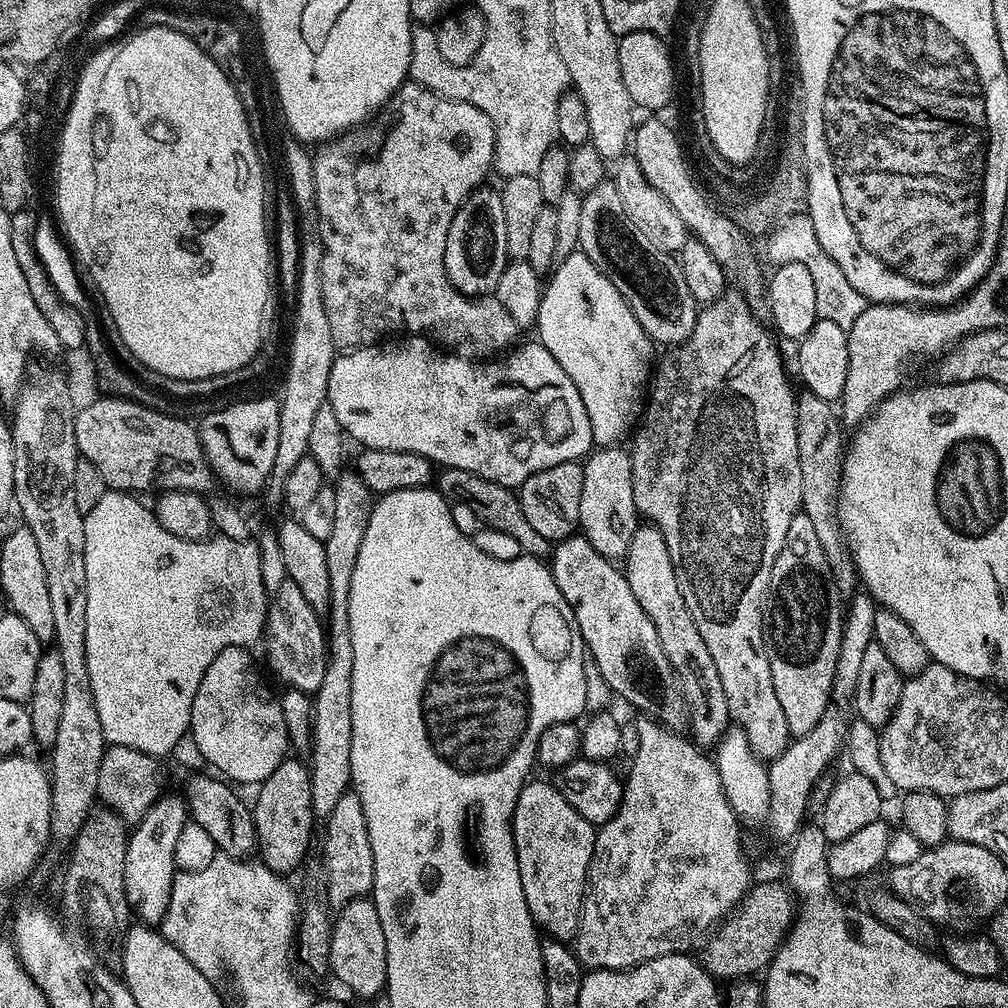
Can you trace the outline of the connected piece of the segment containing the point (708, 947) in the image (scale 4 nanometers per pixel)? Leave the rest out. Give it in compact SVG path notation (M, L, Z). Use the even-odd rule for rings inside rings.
M753 883L747 896L724 917L714 934L707 937L702 948L704 969L720 982L748 978L756 974L752 972L763 973L794 923L792 900L794 901L793 893L783 883Z

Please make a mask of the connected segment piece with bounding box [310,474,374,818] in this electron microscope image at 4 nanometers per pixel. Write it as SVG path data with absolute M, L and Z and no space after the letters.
M355 474L344 476L334 484L334 530L330 530L330 538L324 541L327 569L330 572L329 610L326 615L326 670L322 674L322 686L314 694L312 702L312 762L310 761L312 806L316 818L327 818L338 800L349 791L352 783L350 774L350 742L352 741L352 715L350 714L350 690L354 674L354 646L350 643L350 582L354 578L354 566L358 562L358 550L362 546L362 538L366 534L366 526L370 522L370 514L374 503L374 493L360 481Z

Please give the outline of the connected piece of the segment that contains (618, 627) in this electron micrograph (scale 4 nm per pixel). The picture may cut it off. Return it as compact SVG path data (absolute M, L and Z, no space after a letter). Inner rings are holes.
M573 534L559 541L551 549L550 567L554 582L558 590L562 590L562 598L566 598L572 616L576 619L576 629L584 639L587 655L592 656L597 663L598 670L611 691L617 697L620 695L622 699L629 700L640 714L663 724L665 728L683 729L688 722L688 707L684 705L684 696L680 693L677 669L670 666L662 650L662 642L658 642L654 622L650 622L642 606L638 606L638 598L634 598L634 590L630 590L623 571L613 561L598 554L598 550L590 546L583 534Z

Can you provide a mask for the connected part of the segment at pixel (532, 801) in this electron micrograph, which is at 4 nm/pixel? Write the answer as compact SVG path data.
M532 780L521 787L516 794L516 805L512 811L512 841L516 847L518 870L522 878L522 890L526 894L528 909L536 922L537 929L543 930L553 940L572 942L580 927L580 914L584 902L584 886L588 882L588 867L594 854L597 829L560 793L555 783Z

